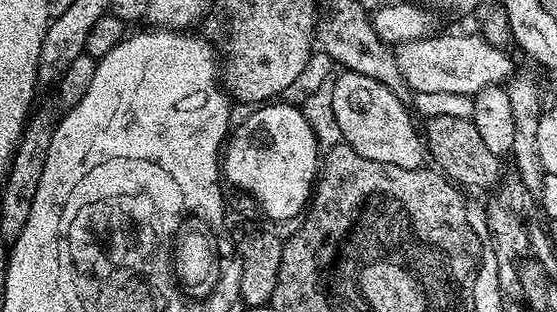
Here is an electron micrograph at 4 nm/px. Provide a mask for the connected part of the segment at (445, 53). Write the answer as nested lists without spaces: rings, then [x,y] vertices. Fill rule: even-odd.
[[[484,34],[440,35],[416,39],[396,48],[397,65],[406,88],[417,95],[442,97],[472,97],[488,87],[500,87],[510,82],[513,59],[504,46],[488,43]]]

